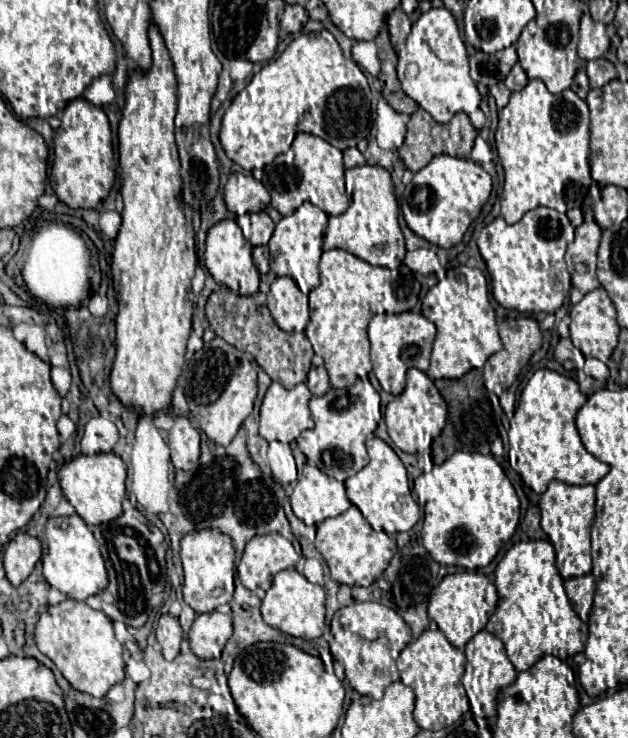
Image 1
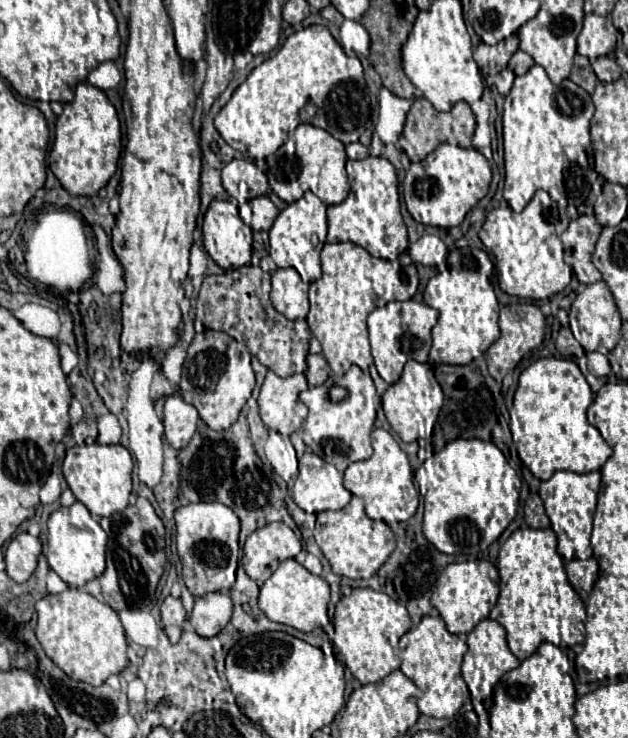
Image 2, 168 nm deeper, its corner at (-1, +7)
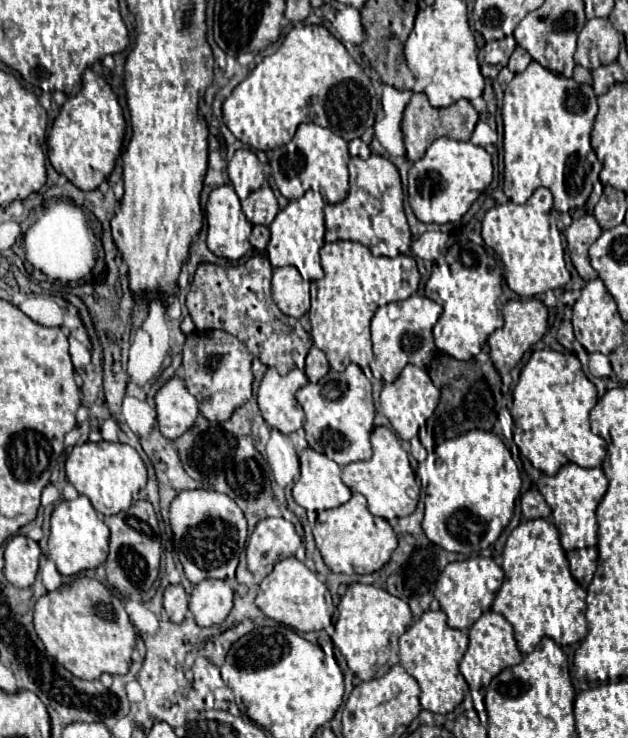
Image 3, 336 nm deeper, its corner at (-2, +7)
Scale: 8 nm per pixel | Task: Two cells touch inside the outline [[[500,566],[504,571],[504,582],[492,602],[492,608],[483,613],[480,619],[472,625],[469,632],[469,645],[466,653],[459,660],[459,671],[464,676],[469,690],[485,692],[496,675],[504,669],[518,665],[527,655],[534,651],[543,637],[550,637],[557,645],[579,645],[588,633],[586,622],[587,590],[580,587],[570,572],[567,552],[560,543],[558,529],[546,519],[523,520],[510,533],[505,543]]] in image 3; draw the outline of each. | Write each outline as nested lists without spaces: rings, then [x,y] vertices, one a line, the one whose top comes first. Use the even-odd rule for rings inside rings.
[[[524,519],[510,533],[505,545],[504,552],[500,556],[501,560],[504,559],[504,563],[500,561],[505,574],[504,582],[496,593],[491,611],[500,613],[512,625],[514,639],[521,653],[523,655],[532,653],[543,637],[550,637],[561,646],[581,644],[588,633],[588,622],[585,616],[587,590],[580,587],[571,575],[567,552],[562,549],[555,525],[550,519]]]
[[[491,610],[483,613],[468,632],[469,645],[466,653],[459,660],[459,671],[464,676],[469,690],[485,692],[496,675],[504,672],[507,667],[520,664],[523,654],[514,639],[512,625],[500,613]]]

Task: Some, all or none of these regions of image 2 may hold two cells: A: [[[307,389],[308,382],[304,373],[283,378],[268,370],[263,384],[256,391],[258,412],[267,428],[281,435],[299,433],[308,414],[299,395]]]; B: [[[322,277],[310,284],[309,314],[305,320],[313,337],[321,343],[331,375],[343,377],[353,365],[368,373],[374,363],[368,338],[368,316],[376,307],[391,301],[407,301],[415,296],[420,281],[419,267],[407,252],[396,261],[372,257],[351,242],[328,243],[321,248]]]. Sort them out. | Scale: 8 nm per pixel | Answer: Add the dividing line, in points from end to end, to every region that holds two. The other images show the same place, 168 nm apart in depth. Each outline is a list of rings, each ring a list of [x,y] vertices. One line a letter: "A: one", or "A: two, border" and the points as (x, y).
A: one
B: one

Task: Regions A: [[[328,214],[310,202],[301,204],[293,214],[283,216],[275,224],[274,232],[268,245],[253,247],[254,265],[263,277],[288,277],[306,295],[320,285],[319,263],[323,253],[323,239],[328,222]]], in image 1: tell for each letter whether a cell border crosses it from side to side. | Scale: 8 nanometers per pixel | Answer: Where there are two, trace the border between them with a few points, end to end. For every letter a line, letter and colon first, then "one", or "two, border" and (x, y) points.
A: two, border (267, 245), (269, 259), (270, 273)

